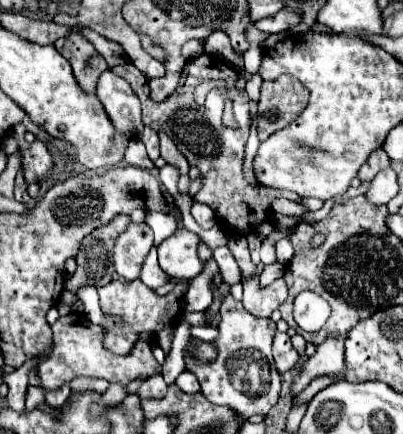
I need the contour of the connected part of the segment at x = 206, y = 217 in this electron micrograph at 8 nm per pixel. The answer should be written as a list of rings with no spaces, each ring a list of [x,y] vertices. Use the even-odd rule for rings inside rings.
[[[192,200],[190,214],[194,216],[194,220],[196,220],[202,228],[212,228],[212,208],[210,208],[210,206]]]

